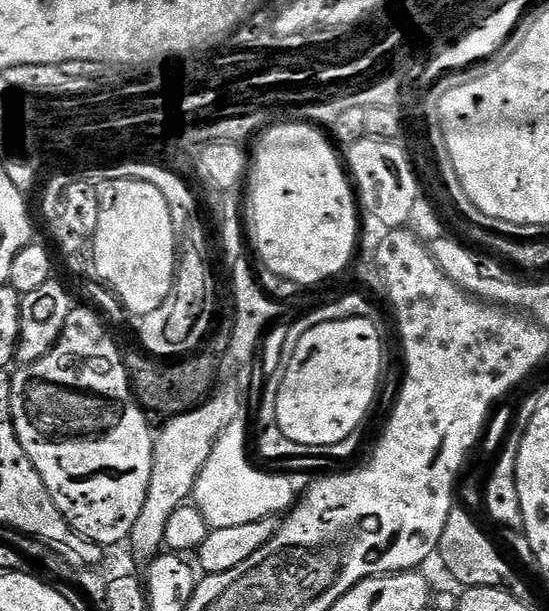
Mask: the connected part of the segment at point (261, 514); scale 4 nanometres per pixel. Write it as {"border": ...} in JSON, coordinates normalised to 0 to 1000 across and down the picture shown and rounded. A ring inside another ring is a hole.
{"border":[[[430,686],[403,709],[359,782],[353,825],[375,848],[381,866],[448,861],[448,854],[470,854],[486,845],[523,840],[543,812],[530,777],[505,776],[495,769],[479,773],[452,755],[455,714],[444,709],[443,691],[443,686]]]}

